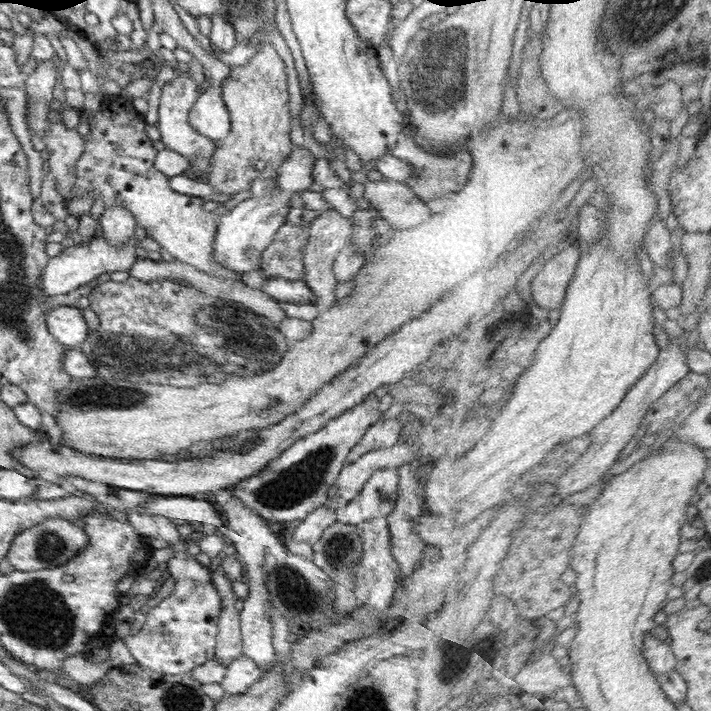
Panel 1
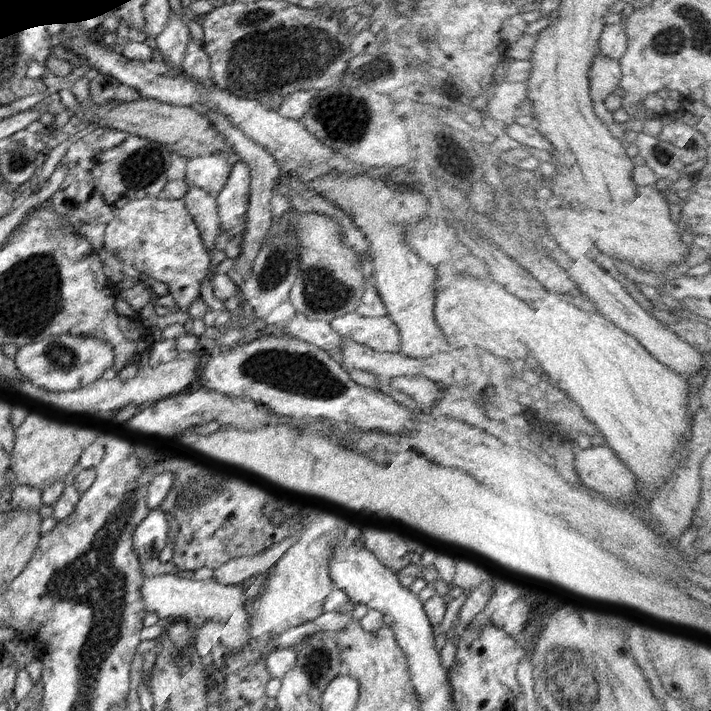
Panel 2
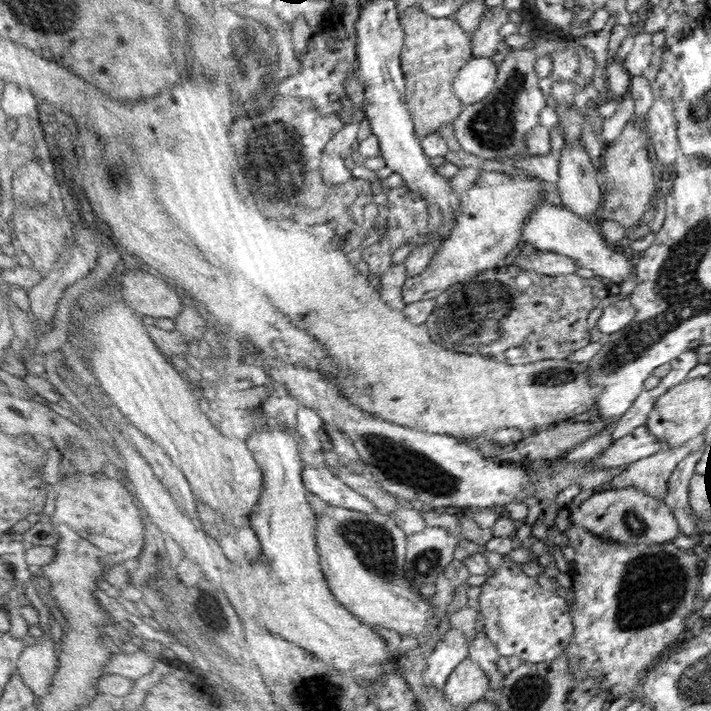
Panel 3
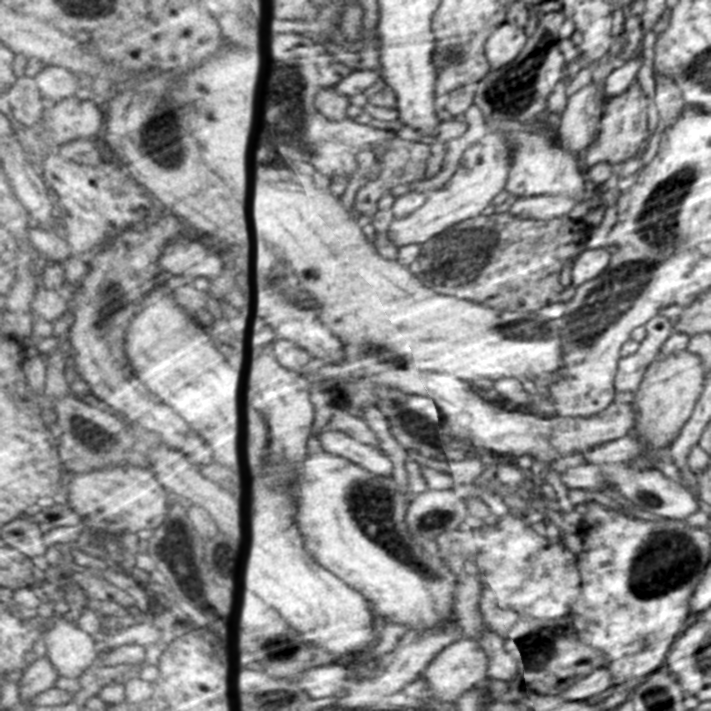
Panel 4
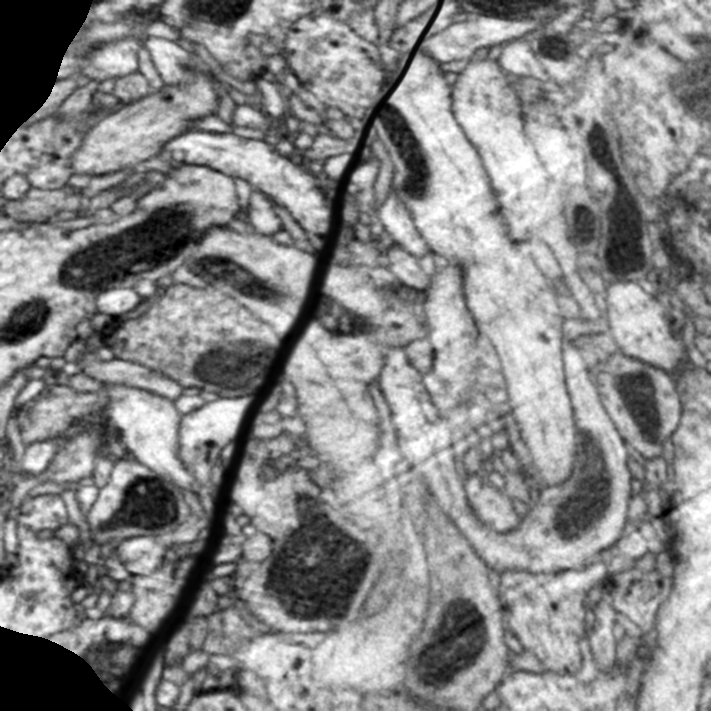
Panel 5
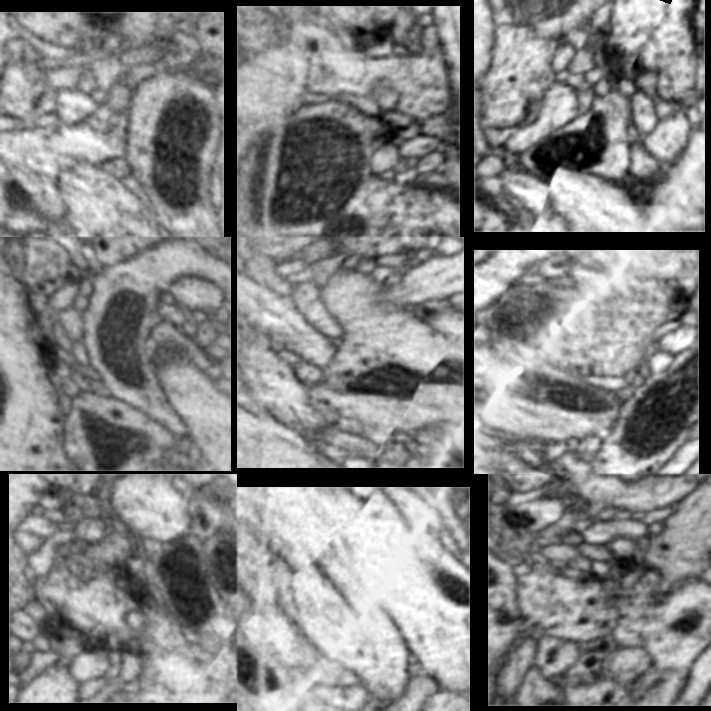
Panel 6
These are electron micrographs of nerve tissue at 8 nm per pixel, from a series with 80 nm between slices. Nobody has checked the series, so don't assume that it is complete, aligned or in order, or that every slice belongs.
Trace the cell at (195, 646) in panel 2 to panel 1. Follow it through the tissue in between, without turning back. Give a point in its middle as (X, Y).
(116, 226)

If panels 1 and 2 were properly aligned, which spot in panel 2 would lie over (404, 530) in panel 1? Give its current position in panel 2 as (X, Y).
(405, 295)

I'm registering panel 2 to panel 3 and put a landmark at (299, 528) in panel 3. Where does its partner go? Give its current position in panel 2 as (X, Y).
(388, 280)

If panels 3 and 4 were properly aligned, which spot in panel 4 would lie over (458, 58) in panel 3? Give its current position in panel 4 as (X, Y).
(492, 23)

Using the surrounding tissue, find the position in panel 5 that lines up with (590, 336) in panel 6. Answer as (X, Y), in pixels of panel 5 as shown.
(205, 328)

